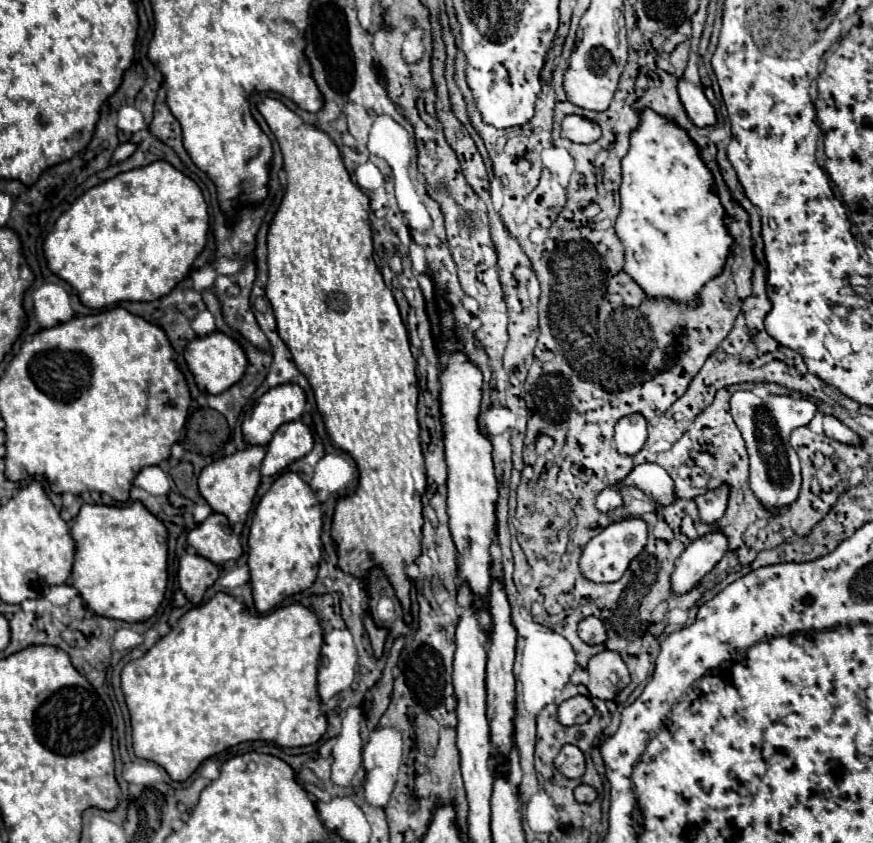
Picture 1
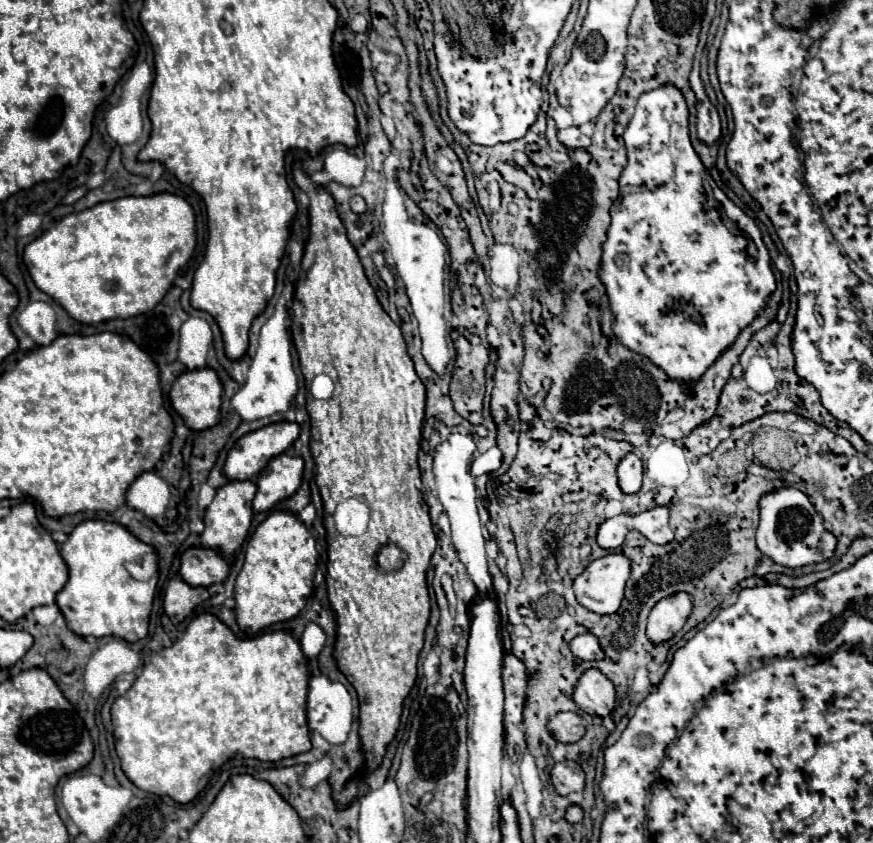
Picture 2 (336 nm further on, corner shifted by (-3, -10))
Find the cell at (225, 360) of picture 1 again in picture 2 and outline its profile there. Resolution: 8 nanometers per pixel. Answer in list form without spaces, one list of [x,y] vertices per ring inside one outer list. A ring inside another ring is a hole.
[[[212,368],[188,370],[176,378],[170,402],[192,430],[206,430],[220,422],[222,384]]]

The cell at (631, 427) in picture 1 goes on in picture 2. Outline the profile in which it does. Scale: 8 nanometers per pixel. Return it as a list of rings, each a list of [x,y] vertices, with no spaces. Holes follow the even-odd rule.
[[[626,454],[618,464],[618,484],[622,492],[638,492],[642,486],[642,460],[638,454]]]

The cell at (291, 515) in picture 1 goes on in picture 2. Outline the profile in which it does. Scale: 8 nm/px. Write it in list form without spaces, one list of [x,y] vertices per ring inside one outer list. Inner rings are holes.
[[[274,510],[248,540],[244,568],[236,578],[234,614],[238,626],[246,634],[256,634],[262,628],[298,616],[312,592],[316,560],[316,542],[304,522],[292,512]]]

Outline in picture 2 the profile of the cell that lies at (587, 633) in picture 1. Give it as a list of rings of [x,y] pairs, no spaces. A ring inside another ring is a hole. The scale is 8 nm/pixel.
[[[590,632],[572,638],[570,650],[572,650],[574,656],[578,656],[582,660],[602,660],[604,658],[604,650],[600,648],[598,638]]]

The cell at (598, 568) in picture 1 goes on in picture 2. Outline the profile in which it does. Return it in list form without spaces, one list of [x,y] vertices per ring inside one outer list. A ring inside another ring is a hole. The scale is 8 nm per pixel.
[[[608,554],[590,562],[574,580],[578,602],[598,614],[612,614],[620,608],[632,560],[624,554]]]

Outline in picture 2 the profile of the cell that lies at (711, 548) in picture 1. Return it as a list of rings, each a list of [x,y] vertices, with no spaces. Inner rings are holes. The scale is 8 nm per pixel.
[[[676,592],[660,600],[648,616],[648,638],[652,642],[664,642],[672,638],[692,614],[692,596],[688,592]]]

